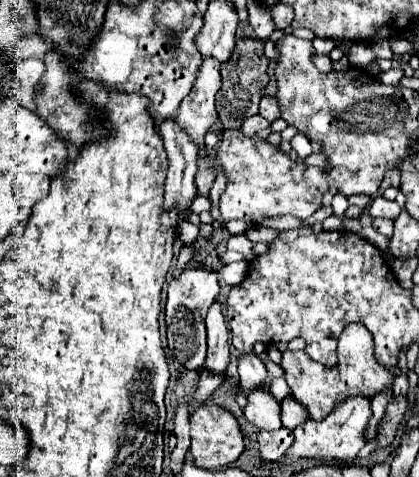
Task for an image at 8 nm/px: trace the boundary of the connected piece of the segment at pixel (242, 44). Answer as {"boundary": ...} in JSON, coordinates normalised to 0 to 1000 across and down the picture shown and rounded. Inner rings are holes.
{"boundary":[[[578,80],[539,134],[525,143],[530,182],[516,197],[516,218],[530,268],[568,268],[582,249],[616,239],[625,184],[640,176],[640,122],[630,117],[630,88],[611,80]]]}

